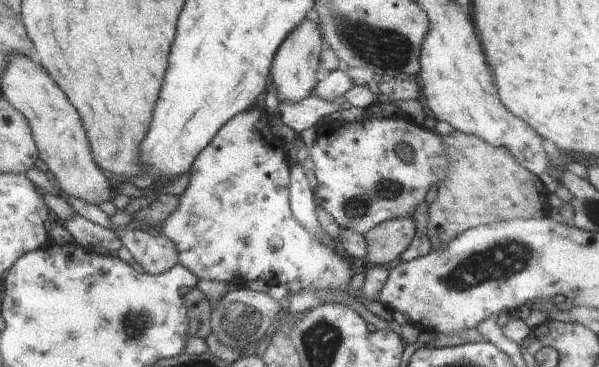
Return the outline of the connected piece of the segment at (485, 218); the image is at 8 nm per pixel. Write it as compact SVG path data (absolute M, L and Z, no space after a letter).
M455 130L451 135L441 136L446 147L449 169L446 178L437 186L437 198L428 205L427 233L430 237L433 250L445 249L459 234L459 229L465 227L482 226L493 223L493 205L499 205L497 209L497 221L514 218L543 218L549 214L547 205L549 192L543 185L538 175L525 169L517 163L507 148L493 147L486 141L471 134L464 134Z

